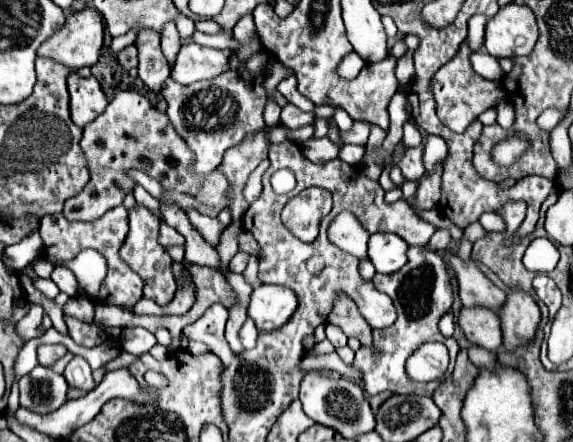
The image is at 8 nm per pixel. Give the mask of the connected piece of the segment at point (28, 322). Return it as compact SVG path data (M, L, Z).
M31 305L31 311L17 323L17 331L21 335L25 335L25 333L41 333L39 323L41 323L43 315L45 315L45 311L39 305Z

